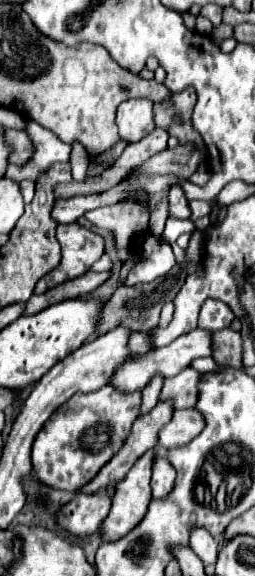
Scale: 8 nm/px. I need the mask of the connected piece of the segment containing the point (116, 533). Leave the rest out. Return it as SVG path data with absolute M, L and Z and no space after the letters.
M156 448L148 450L126 474L126 478L116 484L114 504L110 508L108 518L100 526L100 536L104 540L112 542L120 536L126 536L144 518L144 512L148 510L148 504L152 500L150 476L156 456Z

